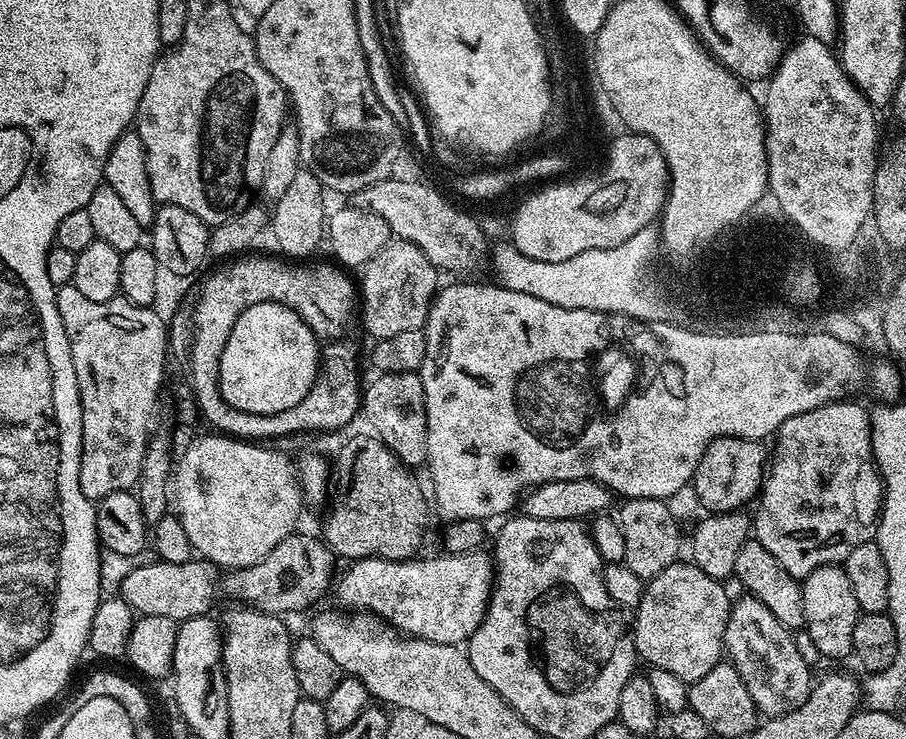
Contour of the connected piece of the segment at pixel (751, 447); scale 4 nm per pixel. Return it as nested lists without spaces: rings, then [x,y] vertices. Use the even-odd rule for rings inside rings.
[[[723,436],[706,446],[690,485],[691,491],[696,491],[705,513],[738,512],[745,507],[743,504],[751,505],[757,499],[766,476],[764,446],[761,441],[737,436]]]

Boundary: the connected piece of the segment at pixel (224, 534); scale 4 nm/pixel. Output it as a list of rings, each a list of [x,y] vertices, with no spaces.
[[[211,435],[198,437],[181,456],[179,453],[175,461],[170,477],[174,512],[186,529],[186,538],[190,538],[192,551],[197,557],[209,560],[220,570],[249,568],[262,562],[278,542],[297,531],[296,519],[302,505],[298,472],[282,453],[263,448],[263,443],[230,435]]]

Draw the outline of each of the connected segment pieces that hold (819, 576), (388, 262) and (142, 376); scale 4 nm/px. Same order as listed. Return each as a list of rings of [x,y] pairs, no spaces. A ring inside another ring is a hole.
[[[827,564],[815,568],[802,580],[802,610],[804,611],[803,631],[814,638],[814,646],[818,646],[821,657],[827,660],[844,660],[852,656],[854,646],[854,626],[862,615],[858,606],[858,598],[854,598],[854,590],[850,586],[850,578],[846,578],[840,564]]]
[[[393,239],[380,253],[370,258],[368,264],[363,266],[362,273],[364,277],[358,280],[358,292],[362,297],[362,308],[364,304],[364,328],[372,335],[373,341],[394,338],[394,334],[403,334],[406,330],[424,327],[428,311],[431,310],[432,301],[435,300],[438,291],[438,269],[431,264],[423,250],[409,241]]]
[[[67,284],[56,290],[56,305],[58,314],[62,318],[62,326],[66,330],[66,338],[70,342],[70,358],[74,362],[74,374],[78,378],[78,390],[80,391],[80,405],[82,406],[82,446],[80,447],[80,485],[82,494],[93,502],[106,498],[106,494],[126,492],[135,489],[140,483],[140,471],[142,470],[142,458],[148,449],[150,431],[148,423],[152,420],[152,411],[156,408],[156,398],[160,394],[160,382],[164,378],[164,359],[170,356],[170,332],[166,327],[166,320],[159,316],[155,307],[143,308],[134,302],[123,298],[117,298],[110,302],[90,302],[77,290],[73,284]]]

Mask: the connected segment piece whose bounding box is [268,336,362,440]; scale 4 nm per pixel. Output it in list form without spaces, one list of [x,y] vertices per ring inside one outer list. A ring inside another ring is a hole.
[[[351,336],[337,337],[323,349],[317,376],[302,401],[278,415],[268,415],[268,440],[312,430],[338,430],[358,416],[362,406],[362,380],[358,372],[360,350]]]

